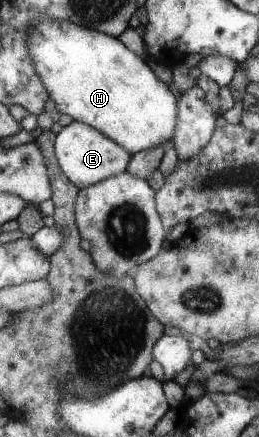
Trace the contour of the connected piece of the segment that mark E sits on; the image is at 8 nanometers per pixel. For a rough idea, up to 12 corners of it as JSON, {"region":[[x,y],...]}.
{"region":[[75,120],[56,134],[54,153],[79,189],[125,172],[118,142]]}

